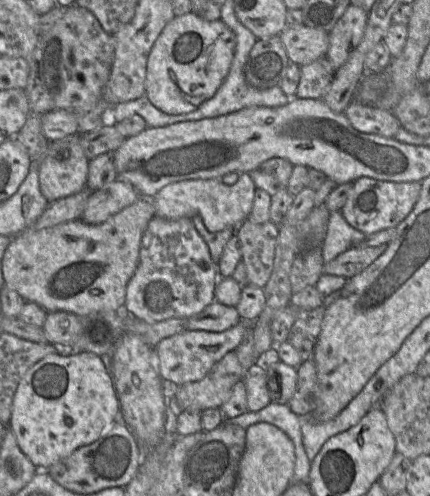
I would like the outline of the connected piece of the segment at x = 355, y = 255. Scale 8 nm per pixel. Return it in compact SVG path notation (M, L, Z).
M388 244L375 247L352 246L333 260L326 262L323 274L343 276L349 279L366 269L386 251L387 247Z

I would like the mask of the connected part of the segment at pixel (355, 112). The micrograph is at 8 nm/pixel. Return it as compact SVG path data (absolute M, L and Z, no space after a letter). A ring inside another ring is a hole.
M357 101L349 103L345 115L352 126L363 133L394 138L401 127L393 112Z

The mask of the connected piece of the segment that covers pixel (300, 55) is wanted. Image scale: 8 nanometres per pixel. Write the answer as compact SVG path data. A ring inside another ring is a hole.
M286 26L280 37L291 63L303 66L327 55L329 32L324 30Z

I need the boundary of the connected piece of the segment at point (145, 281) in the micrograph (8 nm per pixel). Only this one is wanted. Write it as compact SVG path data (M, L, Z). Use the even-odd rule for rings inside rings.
M154 215L141 239L139 263L127 284L124 306L148 323L188 318L215 300L217 282L218 264L212 260L192 218L166 219Z

